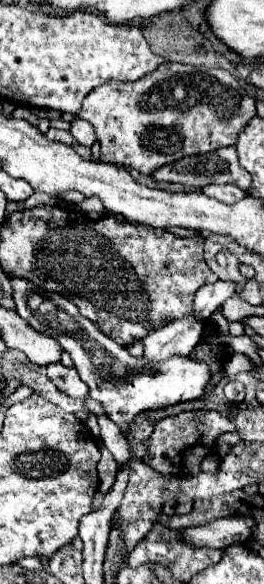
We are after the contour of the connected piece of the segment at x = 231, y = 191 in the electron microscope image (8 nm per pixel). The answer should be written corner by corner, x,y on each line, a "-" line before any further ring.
207,185
207,187
203,187
203,193
225,205
233,205
245,197
245,193
235,185

